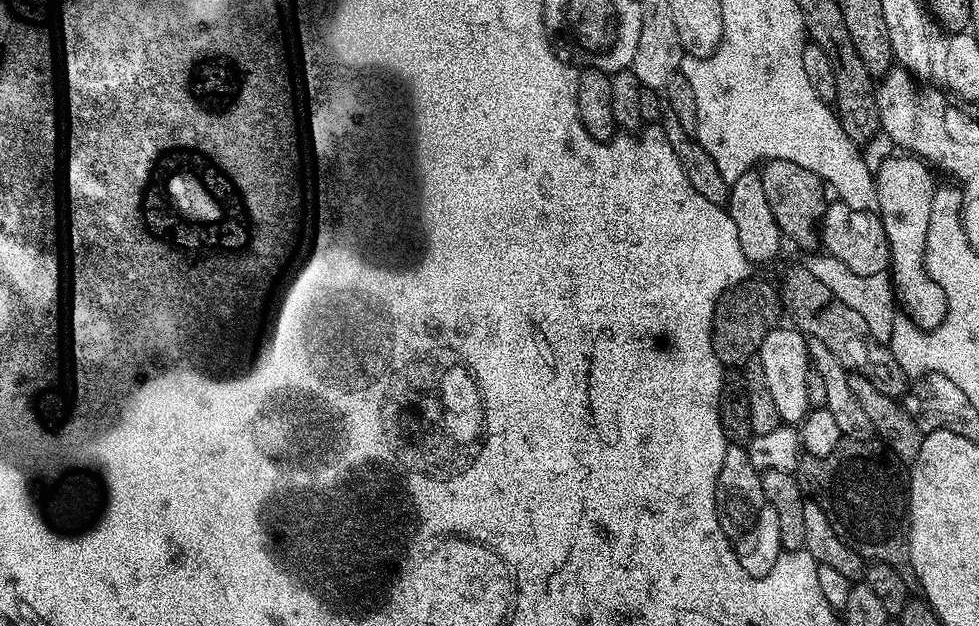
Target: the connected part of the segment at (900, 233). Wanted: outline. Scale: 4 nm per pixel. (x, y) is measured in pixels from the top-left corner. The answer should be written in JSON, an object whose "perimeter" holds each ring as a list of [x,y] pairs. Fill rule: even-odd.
{"perimeter":[[[893,154],[881,168],[874,174],[876,178],[876,193],[878,194],[877,213],[886,230],[888,245],[891,250],[890,277],[893,289],[899,303],[908,310],[907,315],[913,320],[917,327],[925,331],[932,331],[945,320],[948,313],[948,303],[945,292],[933,279],[928,277],[925,270],[925,246],[926,234],[929,233],[930,210],[933,209],[933,194],[936,182],[932,178],[932,171],[922,160],[908,154]]]}

